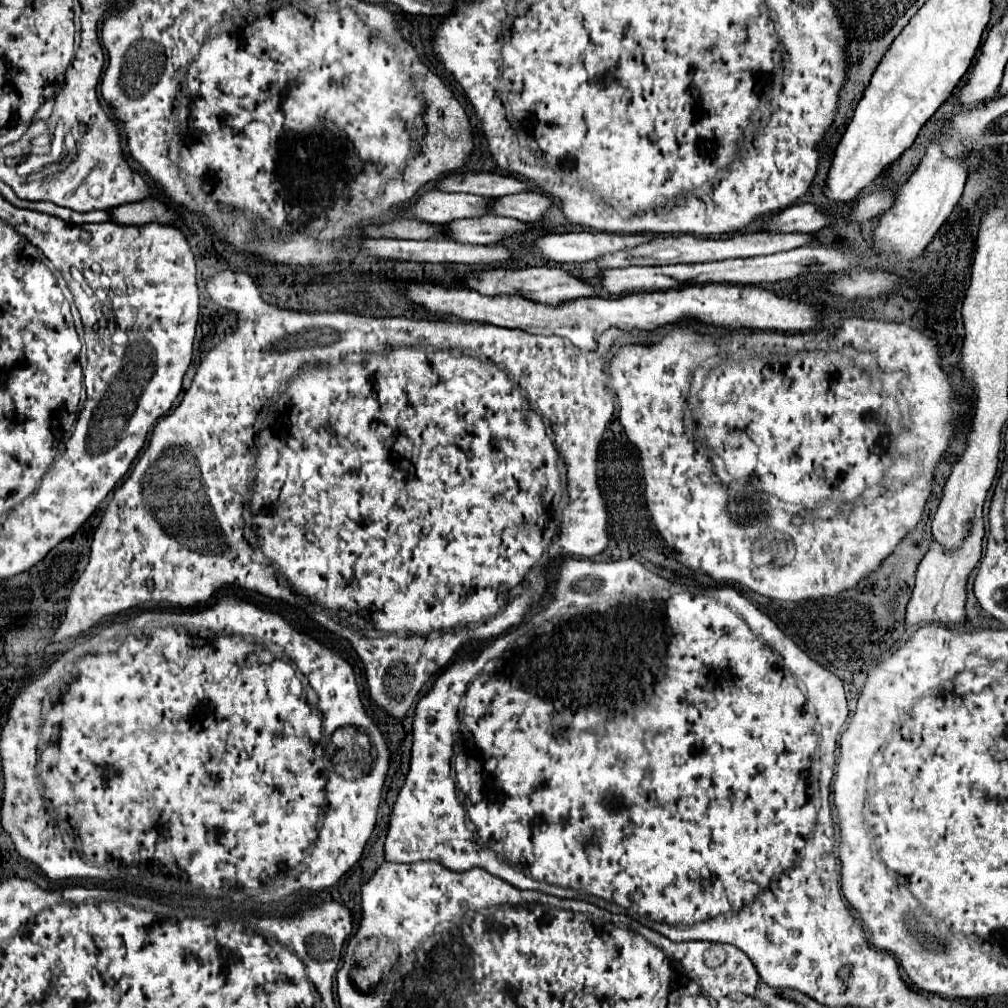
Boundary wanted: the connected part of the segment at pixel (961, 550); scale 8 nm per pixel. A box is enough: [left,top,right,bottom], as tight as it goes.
[907,520,983,624]

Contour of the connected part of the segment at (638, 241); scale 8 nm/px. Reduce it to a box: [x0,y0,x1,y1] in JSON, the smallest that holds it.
[535,232,651,264]

